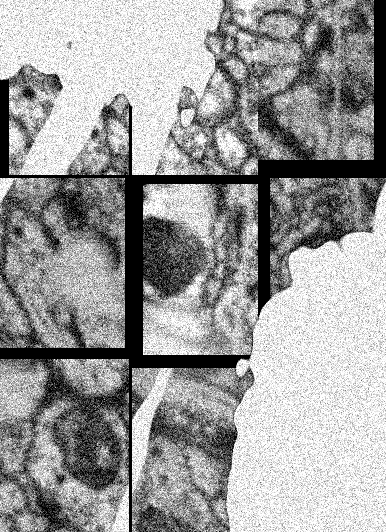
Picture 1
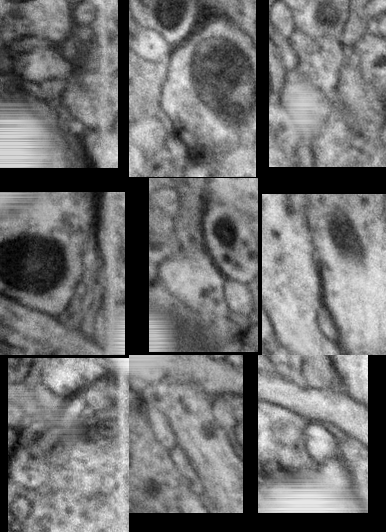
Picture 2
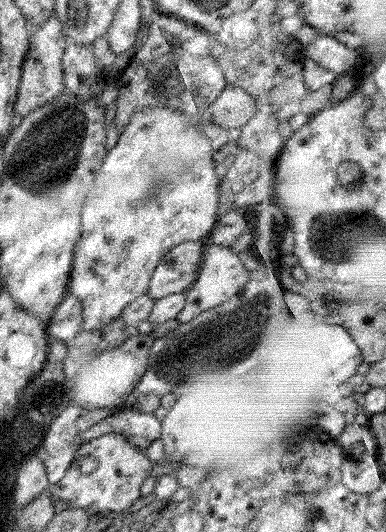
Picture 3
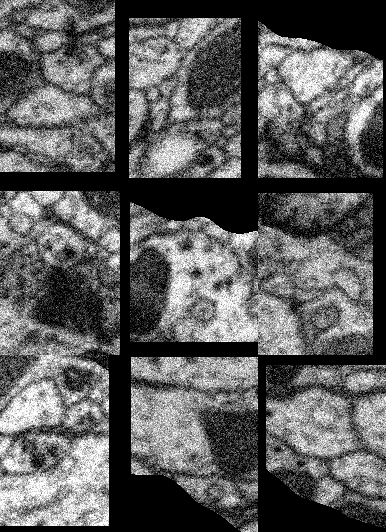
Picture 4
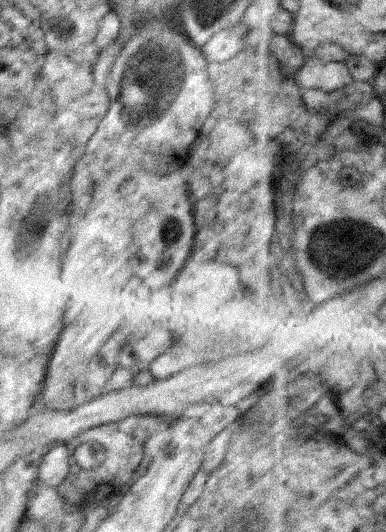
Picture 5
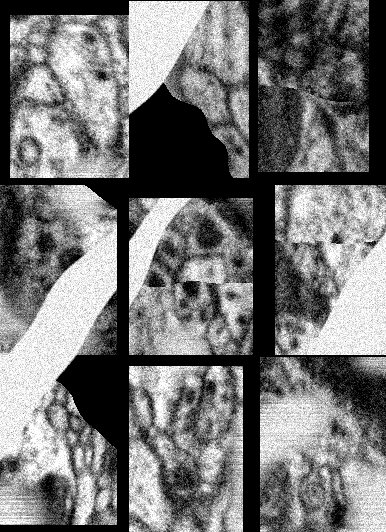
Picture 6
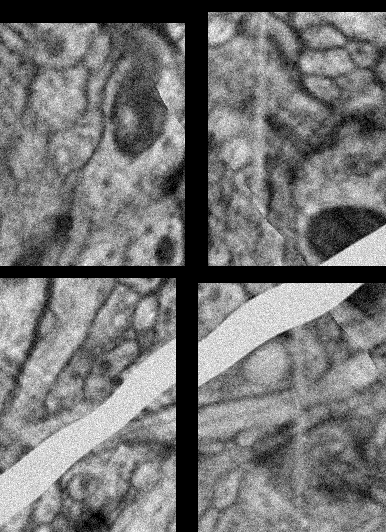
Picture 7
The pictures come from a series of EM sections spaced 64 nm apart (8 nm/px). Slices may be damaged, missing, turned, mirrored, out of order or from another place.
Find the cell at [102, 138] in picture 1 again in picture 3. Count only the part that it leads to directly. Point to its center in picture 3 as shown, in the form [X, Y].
[221, 274]

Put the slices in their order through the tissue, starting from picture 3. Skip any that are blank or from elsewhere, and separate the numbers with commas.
3, 4, 6, 2, 5, 7, 1

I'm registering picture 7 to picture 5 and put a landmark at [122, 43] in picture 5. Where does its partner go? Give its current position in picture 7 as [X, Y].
[113, 60]

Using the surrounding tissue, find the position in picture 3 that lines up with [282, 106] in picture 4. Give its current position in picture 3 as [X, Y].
[335, 349]

